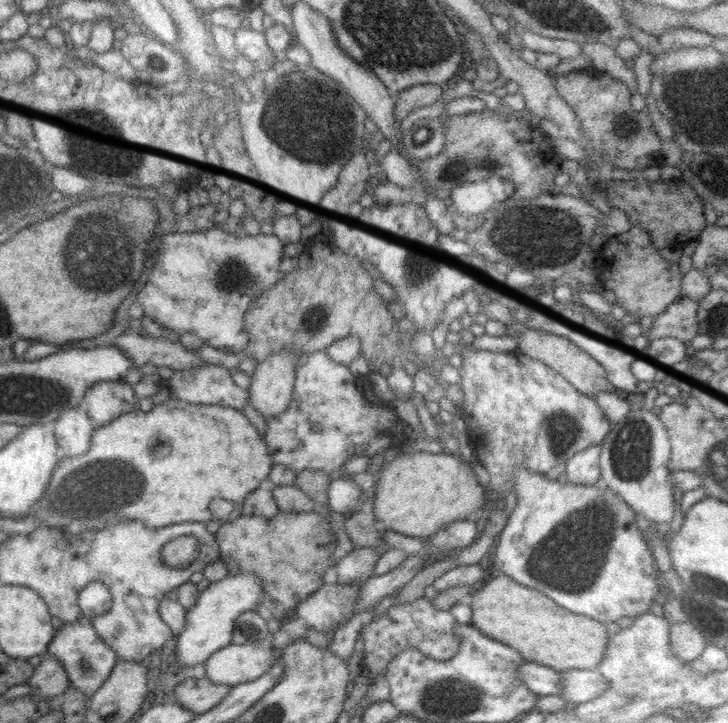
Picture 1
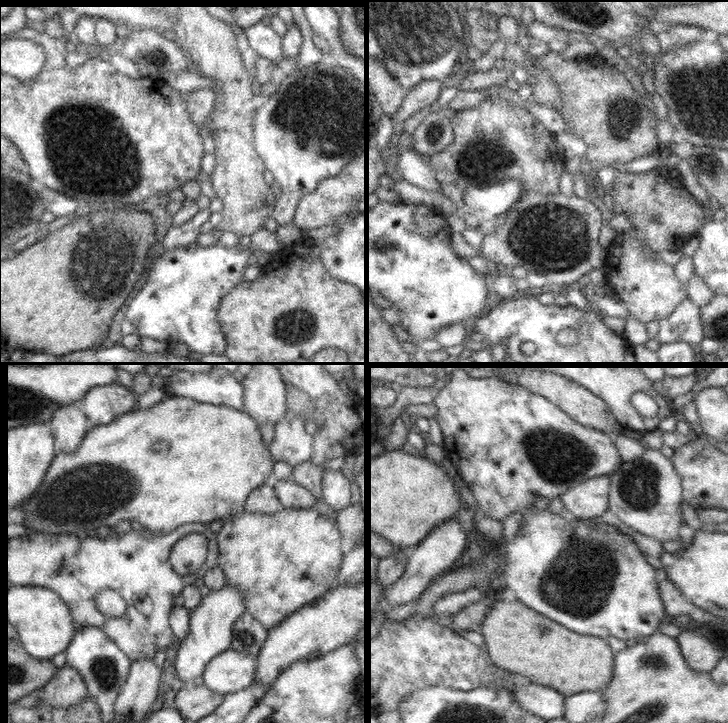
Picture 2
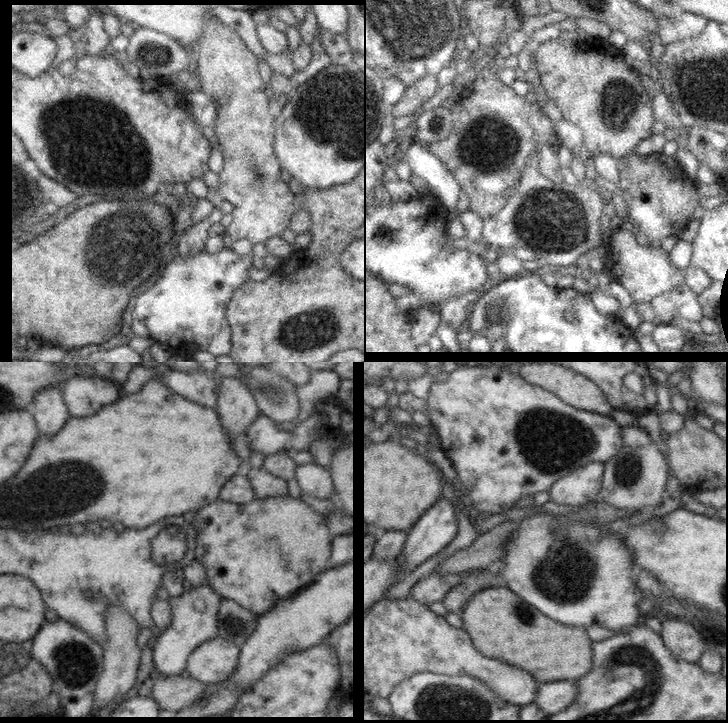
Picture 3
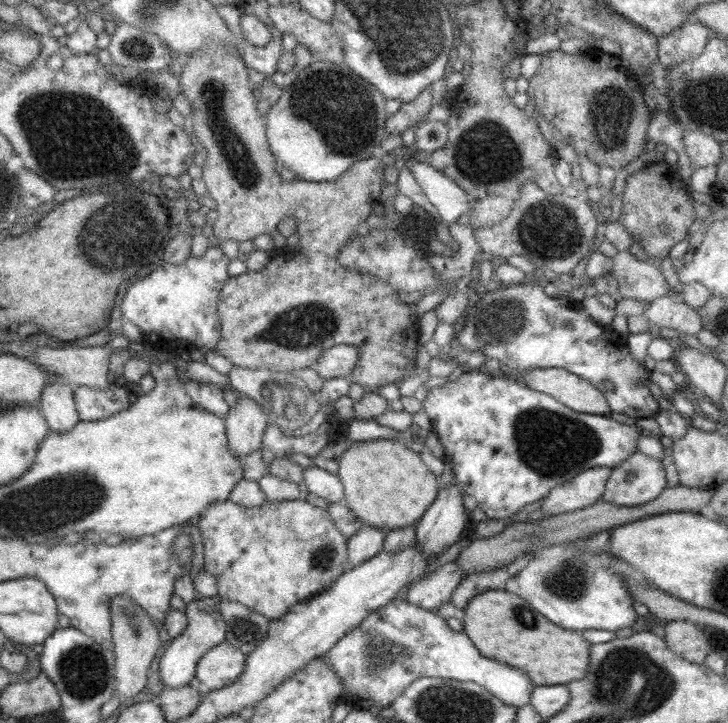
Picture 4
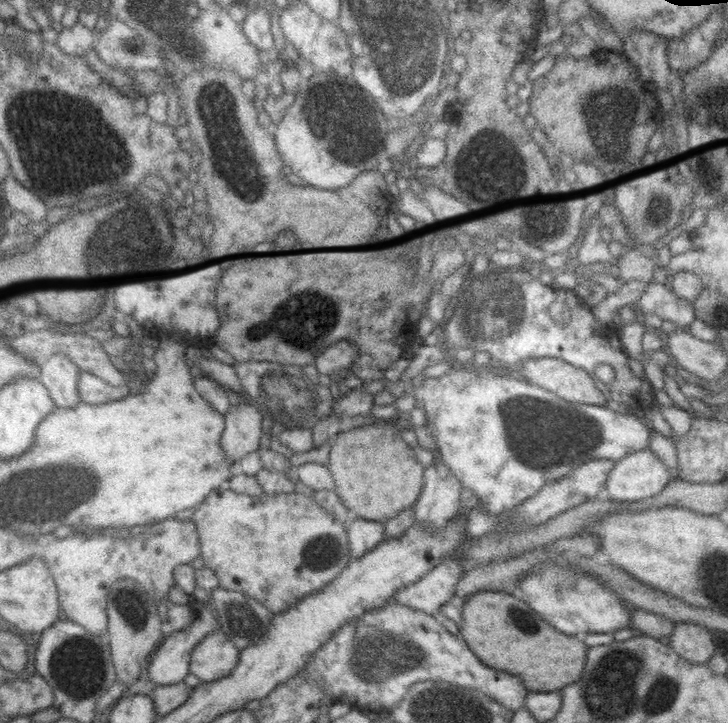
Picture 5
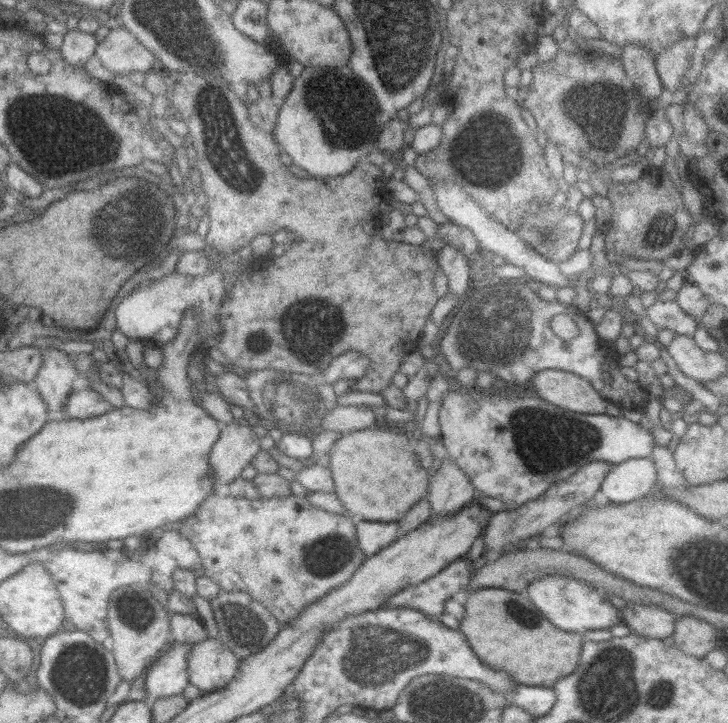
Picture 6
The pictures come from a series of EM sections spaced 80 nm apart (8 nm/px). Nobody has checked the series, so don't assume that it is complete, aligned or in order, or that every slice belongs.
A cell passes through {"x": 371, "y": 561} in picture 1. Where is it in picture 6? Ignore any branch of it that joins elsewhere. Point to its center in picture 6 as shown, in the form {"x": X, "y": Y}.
{"x": 373, "y": 537}

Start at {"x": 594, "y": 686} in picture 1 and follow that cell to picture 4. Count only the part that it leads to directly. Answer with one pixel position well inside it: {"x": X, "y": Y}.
{"x": 547, "y": 700}

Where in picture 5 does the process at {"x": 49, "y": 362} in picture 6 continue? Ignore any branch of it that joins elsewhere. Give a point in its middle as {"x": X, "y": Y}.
{"x": 59, "y": 375}

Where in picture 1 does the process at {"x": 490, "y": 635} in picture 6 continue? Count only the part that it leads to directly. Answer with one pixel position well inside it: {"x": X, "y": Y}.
{"x": 543, "y": 633}

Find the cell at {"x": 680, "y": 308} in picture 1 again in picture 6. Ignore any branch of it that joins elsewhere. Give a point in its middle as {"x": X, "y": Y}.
{"x": 668, "y": 315}

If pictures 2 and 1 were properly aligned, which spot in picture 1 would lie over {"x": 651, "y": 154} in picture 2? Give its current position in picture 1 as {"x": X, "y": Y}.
{"x": 653, "y": 162}

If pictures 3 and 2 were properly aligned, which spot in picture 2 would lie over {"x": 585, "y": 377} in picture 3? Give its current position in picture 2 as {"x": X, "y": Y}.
{"x": 590, "y": 393}

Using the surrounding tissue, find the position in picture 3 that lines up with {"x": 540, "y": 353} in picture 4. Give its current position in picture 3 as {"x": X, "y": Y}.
{"x": 541, "y": 343}

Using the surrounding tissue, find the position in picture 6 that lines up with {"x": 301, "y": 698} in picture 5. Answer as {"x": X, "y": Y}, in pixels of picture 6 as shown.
{"x": 302, "y": 702}

